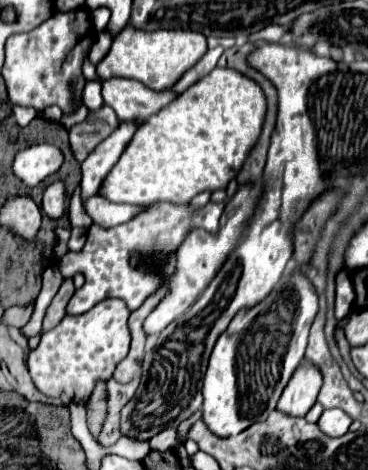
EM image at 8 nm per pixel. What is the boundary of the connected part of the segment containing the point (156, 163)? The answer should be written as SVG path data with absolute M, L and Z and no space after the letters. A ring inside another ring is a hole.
M216 67L206 77L196 81L192 87L176 95L172 103L162 107L158 113L150 115L144 123L140 123L124 153L100 183L98 195L106 197L112 203L130 205L146 205L154 201L190 203L194 195L206 189L224 189L228 181L236 177L244 159L248 157L248 151L258 141L264 115L266 99L262 89L252 79L244 77L234 69Z

